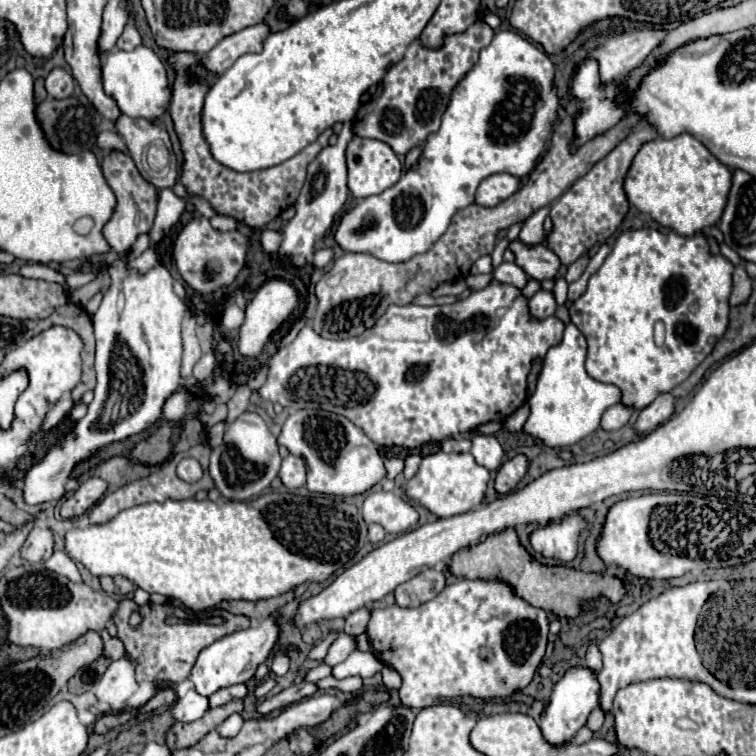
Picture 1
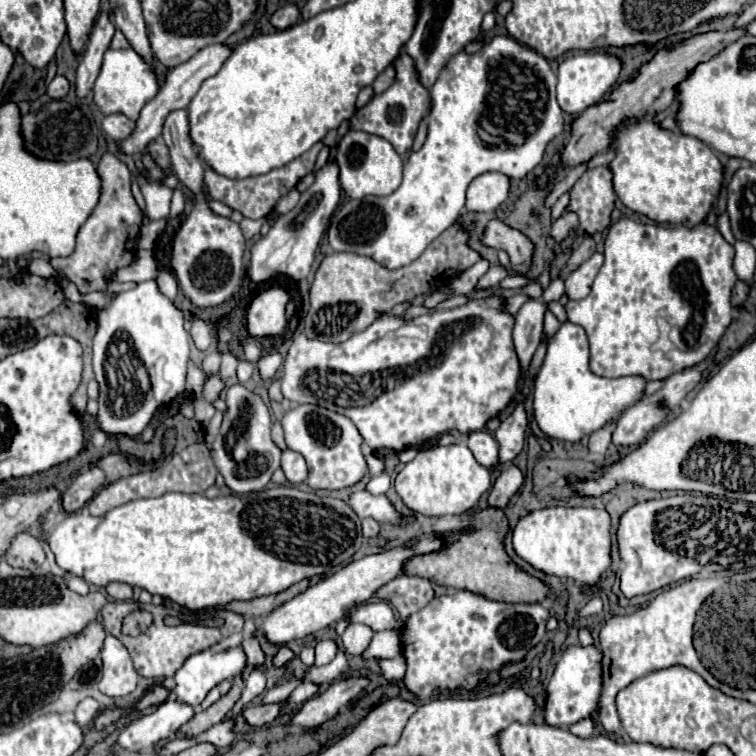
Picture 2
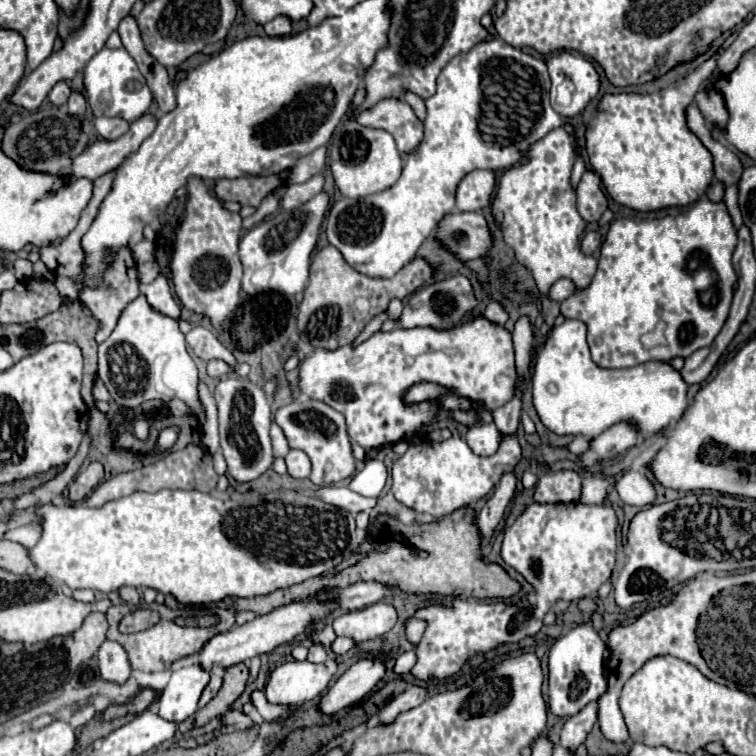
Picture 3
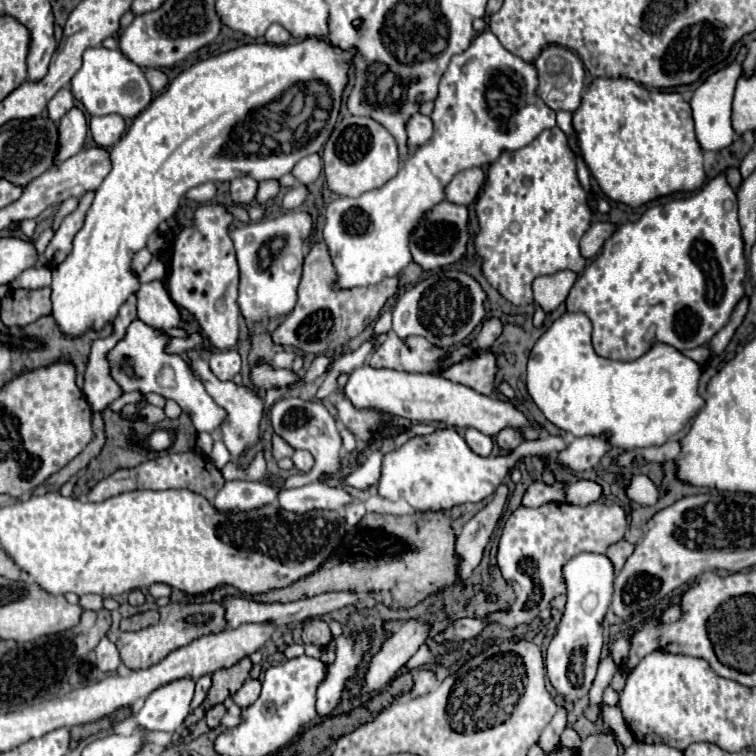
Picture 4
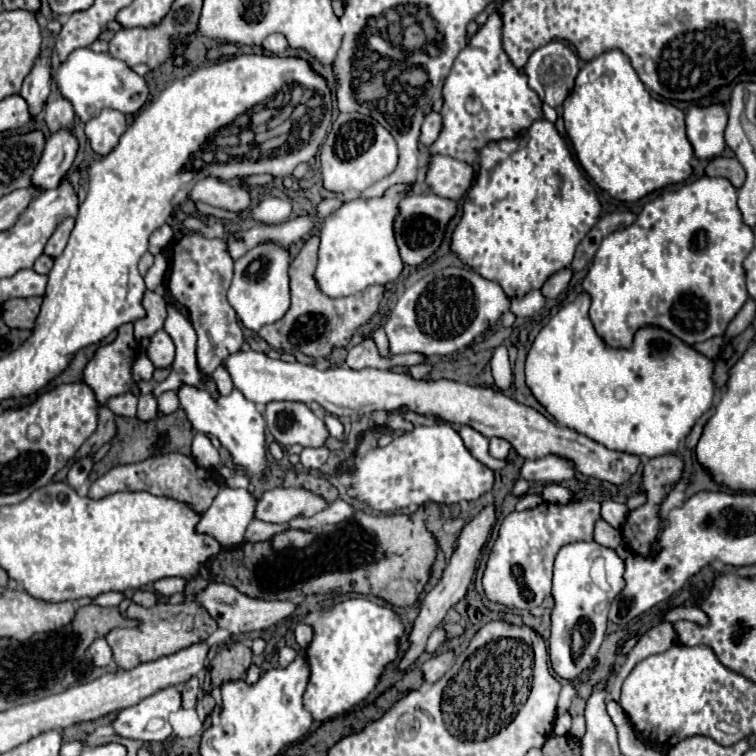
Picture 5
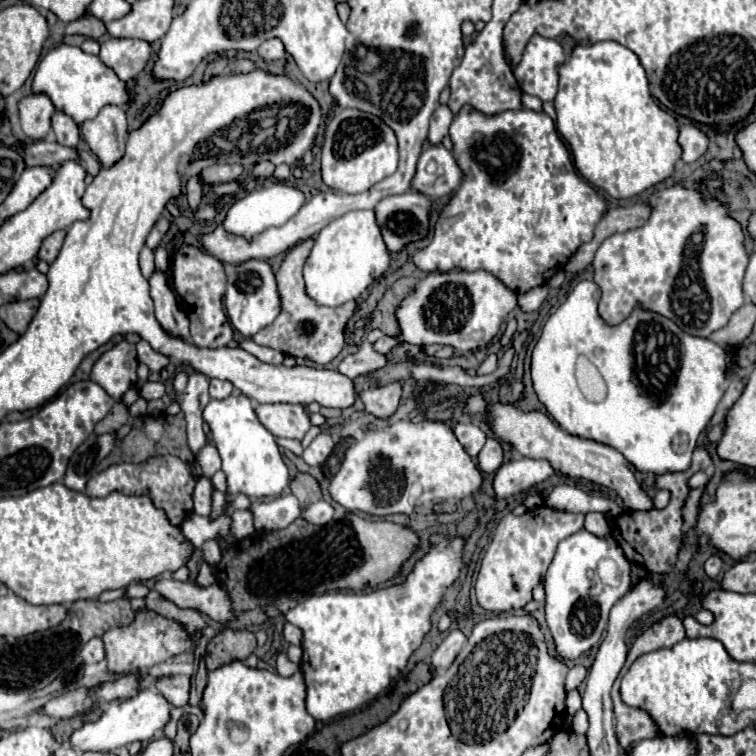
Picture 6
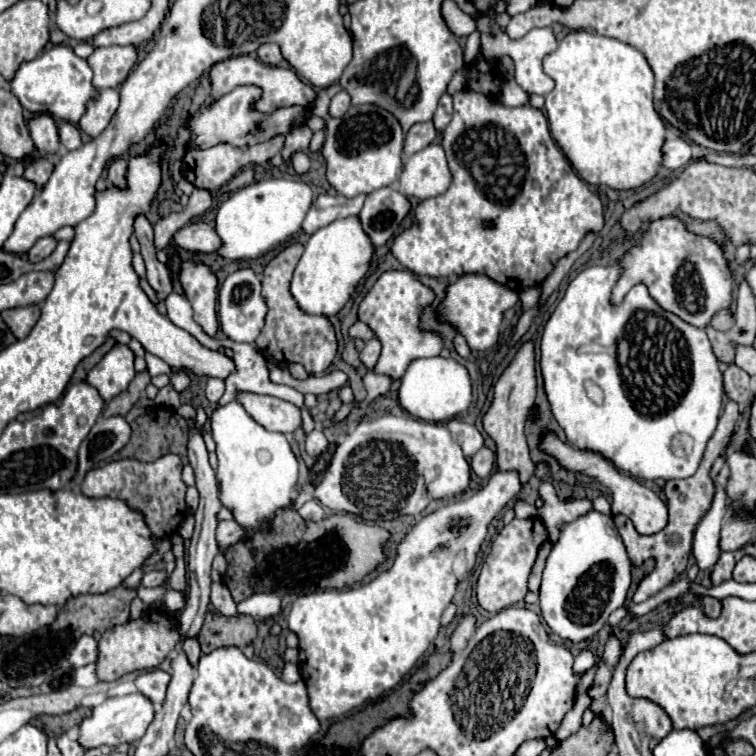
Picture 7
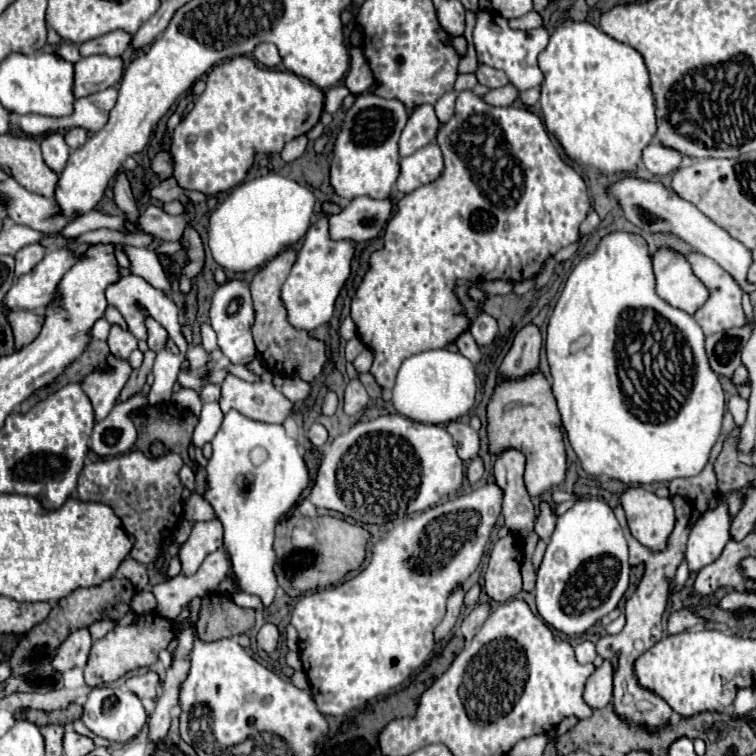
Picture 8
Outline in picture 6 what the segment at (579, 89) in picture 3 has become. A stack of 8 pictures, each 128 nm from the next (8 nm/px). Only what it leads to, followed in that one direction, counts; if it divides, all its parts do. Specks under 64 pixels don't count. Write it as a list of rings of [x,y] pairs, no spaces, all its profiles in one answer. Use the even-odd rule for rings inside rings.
[[[532,36],[524,50],[522,62],[514,68],[514,76],[526,94],[538,96],[542,102],[552,102],[560,82],[558,68],[564,60],[566,54],[556,40]]]

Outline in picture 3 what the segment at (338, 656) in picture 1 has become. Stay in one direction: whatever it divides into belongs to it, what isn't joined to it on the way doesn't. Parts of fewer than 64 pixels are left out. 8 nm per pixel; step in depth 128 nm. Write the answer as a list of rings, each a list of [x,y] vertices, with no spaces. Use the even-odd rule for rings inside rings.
[[[322,644],[310,646],[310,650],[308,650],[308,662],[326,662],[326,658],[328,658],[328,652],[326,652],[326,648]]]

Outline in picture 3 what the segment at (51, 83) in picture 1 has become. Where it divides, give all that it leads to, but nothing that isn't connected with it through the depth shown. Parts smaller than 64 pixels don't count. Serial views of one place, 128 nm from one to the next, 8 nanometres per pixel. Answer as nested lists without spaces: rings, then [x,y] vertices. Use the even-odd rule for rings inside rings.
[[[60,82],[60,84],[56,84],[56,86],[52,88],[52,92],[48,94],[48,98],[50,98],[50,102],[52,102],[54,106],[62,106],[62,104],[66,104],[70,92],[72,92],[72,90],[68,88],[68,84],[66,84],[66,82]]]

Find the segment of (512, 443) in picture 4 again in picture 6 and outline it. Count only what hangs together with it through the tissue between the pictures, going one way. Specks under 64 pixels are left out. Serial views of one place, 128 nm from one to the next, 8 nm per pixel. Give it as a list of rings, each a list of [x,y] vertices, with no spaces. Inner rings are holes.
[[[488,438],[482,452],[478,454],[478,466],[482,472],[496,472],[504,460],[502,444],[496,438]]]

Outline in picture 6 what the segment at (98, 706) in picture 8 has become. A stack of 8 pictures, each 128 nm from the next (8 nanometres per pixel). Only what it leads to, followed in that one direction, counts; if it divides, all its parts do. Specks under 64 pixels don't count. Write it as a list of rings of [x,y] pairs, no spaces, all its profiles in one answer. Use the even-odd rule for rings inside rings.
[[[154,686],[142,690],[138,696],[122,702],[110,702],[98,722],[88,722],[80,730],[76,730],[70,738],[70,746],[82,752],[112,752],[120,746],[128,746],[132,742],[148,742],[152,736],[160,734],[164,726],[170,722],[170,704],[156,692]]]

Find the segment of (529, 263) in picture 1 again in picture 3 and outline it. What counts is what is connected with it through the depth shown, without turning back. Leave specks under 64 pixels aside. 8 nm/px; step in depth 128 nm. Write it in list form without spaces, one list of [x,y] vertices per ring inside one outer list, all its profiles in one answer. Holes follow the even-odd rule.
[[[452,212],[444,216],[436,236],[462,260],[478,258],[494,244],[490,226],[478,212]]]

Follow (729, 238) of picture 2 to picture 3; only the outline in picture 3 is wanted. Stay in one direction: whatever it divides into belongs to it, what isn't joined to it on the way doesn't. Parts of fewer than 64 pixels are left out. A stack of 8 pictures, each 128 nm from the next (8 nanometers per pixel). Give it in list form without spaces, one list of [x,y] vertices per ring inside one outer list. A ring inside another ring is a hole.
[[[737,184],[726,188],[723,200],[727,206],[728,213],[732,218],[734,226],[738,230],[742,226],[743,220],[740,209],[738,208],[737,197],[738,197]]]

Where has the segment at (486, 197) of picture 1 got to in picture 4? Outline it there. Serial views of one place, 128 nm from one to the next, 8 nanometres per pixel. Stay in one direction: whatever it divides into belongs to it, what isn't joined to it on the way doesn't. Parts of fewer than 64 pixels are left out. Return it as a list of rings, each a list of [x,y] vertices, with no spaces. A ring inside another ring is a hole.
[[[470,168],[464,172],[458,172],[452,182],[446,186],[446,200],[462,206],[470,206],[476,202],[482,186],[484,186],[486,174],[482,168]]]

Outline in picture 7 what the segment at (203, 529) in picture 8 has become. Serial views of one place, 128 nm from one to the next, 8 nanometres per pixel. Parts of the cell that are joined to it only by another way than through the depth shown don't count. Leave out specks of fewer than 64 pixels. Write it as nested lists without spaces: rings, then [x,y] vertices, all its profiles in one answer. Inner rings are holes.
[[[222,520],[218,524],[216,540],[218,540],[220,548],[228,548],[228,546],[240,542],[244,536],[246,536],[246,532],[244,532],[244,528],[240,528],[240,524],[236,524],[236,520]]]

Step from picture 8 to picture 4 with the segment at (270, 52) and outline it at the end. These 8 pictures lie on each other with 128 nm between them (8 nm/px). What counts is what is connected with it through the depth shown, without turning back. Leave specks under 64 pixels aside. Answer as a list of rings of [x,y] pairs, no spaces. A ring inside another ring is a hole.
[[[272,24],[266,34],[264,34],[268,44],[286,44],[290,40],[290,32],[286,28],[282,28],[280,24]]]

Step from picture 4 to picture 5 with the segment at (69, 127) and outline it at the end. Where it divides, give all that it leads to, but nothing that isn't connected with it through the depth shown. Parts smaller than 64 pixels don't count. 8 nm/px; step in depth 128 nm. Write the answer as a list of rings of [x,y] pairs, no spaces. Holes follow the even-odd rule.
[[[68,128],[54,132],[46,140],[46,148],[44,148],[44,154],[42,154],[36,170],[34,170],[32,184],[42,188],[42,190],[56,188],[56,184],[60,184],[60,180],[74,166],[76,154],[78,154],[76,134]]]

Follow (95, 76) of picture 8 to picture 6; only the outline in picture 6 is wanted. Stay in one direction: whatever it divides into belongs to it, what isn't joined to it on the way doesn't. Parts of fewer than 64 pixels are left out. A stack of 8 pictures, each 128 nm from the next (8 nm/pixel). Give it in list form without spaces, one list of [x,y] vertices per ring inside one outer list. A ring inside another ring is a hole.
[[[108,38],[100,46],[100,60],[112,68],[120,80],[134,80],[152,56],[152,44],[138,38]]]

